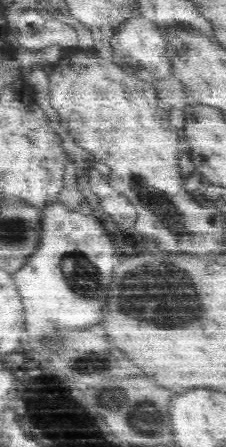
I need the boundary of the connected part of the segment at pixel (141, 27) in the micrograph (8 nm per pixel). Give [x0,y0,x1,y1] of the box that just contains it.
[111,16,174,79]

